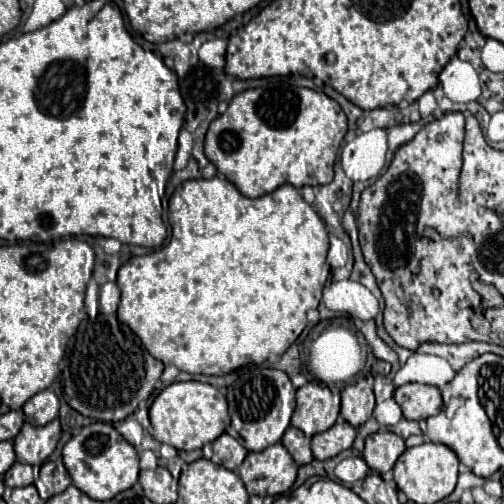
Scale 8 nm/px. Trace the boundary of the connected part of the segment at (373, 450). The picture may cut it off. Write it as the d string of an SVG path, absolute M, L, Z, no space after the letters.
M378 431L378 433L372 433L370 437L366 437L362 457L372 471L382 475L394 467L396 459L404 453L404 449L406 449L406 445L400 435L396 435L392 431Z

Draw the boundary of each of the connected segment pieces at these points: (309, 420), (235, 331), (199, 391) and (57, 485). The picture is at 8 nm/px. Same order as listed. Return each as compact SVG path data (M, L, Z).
M308 383L296 391L296 409L292 425L306 437L328 431L340 413L340 396L320 383Z
M212 177L212 179L190 179L176 187L174 195L170 197L168 207L168 221L171 225L170 241L154 253L132 257L128 263L124 263L118 271L118 287L122 291L122 299L118 305L118 319L126 323L142 341L142 345L152 353L152 357L160 359L164 365L174 365L180 371L188 373L200 373L200 375L226 375L238 367L250 365L250 363L264 363L270 355L282 355L304 331L306 327L306 313L310 309L316 309L322 297L322 289L330 275L330 265L326 263L326 253L329 249L328 231L318 217L318 213L308 205L302 195L292 185L280 185L276 191L266 193L262 197L250 199L240 195L240 191L226 179L226 177Z
M200 381L172 383L164 387L150 405L149 418L154 439L172 445L178 451L192 451L212 443L226 431L231 422L226 397L214 385Z
M62 459L46 461L40 469L40 477L34 481L40 497L46 501L58 493L62 493L72 483Z

